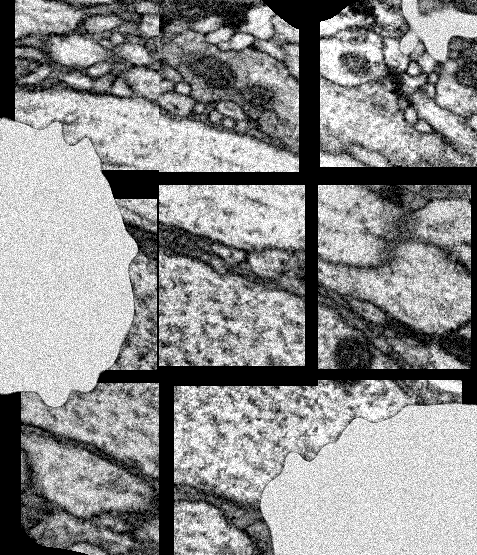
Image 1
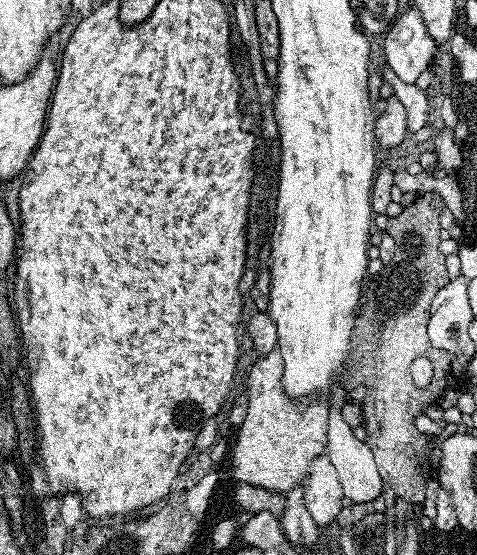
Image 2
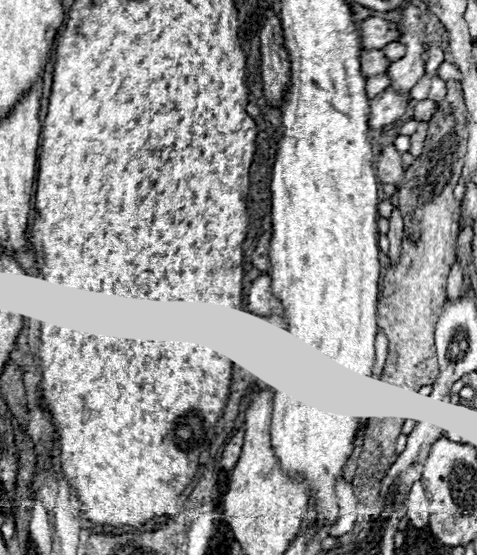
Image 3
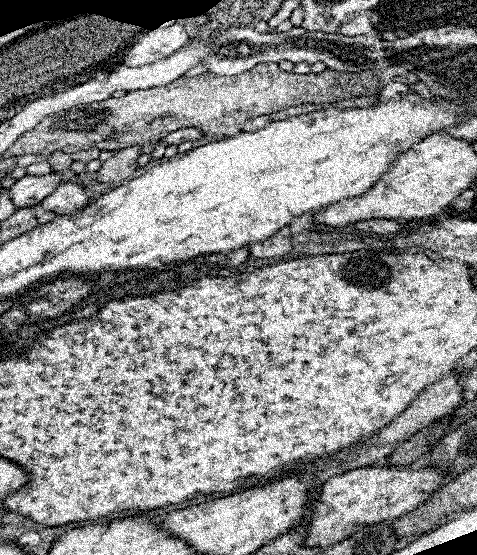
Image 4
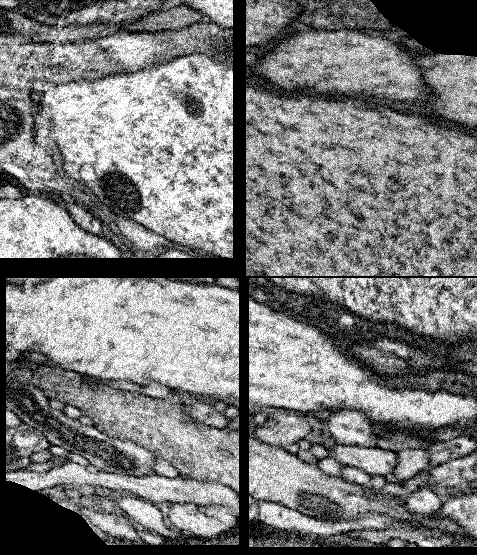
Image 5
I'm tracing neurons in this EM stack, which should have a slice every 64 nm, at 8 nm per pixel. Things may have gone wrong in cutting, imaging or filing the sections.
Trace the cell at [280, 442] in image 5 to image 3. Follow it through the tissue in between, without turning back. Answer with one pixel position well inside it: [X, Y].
[389, 161]

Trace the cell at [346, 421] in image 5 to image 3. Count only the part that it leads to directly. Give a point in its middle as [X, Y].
[388, 106]

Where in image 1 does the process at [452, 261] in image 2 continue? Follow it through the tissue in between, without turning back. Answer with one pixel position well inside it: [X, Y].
[269, 45]

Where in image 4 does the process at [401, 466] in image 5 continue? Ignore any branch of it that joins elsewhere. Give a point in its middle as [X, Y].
[6, 207]

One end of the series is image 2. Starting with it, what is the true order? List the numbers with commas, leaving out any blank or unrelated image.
2, 1, 3, 4, 5

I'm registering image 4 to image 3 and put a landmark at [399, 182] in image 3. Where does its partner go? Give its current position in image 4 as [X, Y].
[128, 153]

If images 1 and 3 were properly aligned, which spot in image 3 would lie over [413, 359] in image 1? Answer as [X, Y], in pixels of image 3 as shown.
[198, 497]

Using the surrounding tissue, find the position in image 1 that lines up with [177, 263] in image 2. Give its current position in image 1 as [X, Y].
[187, 324]

